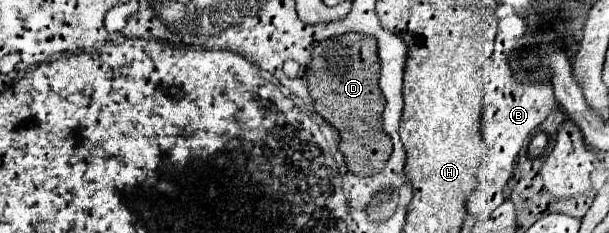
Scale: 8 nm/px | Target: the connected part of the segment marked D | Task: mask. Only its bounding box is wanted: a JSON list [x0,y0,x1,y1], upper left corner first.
[308,34,392,176]

